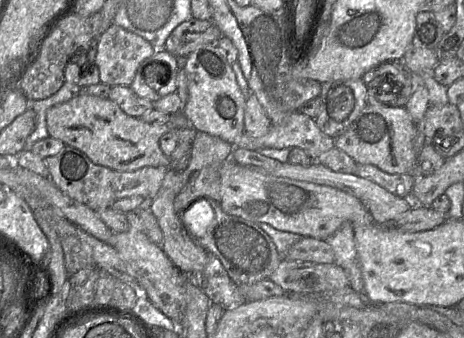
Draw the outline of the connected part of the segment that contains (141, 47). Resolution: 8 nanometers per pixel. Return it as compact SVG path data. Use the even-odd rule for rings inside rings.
M112 24L99 37L95 65L99 69L100 82L109 85L130 86L142 61L155 53L153 46L144 38L116 24Z

